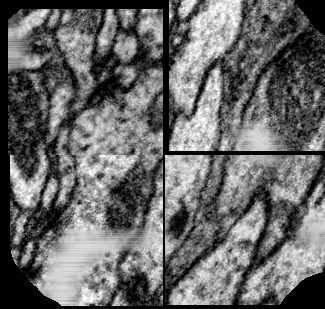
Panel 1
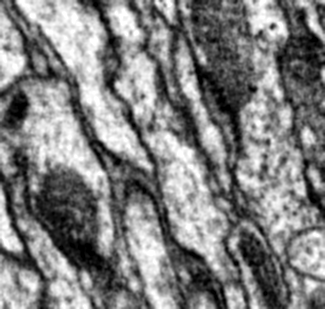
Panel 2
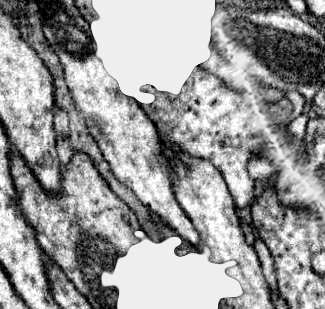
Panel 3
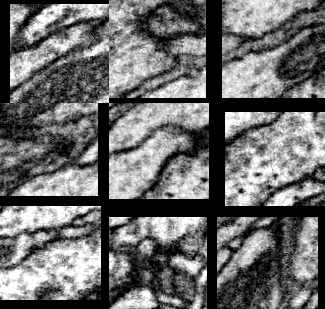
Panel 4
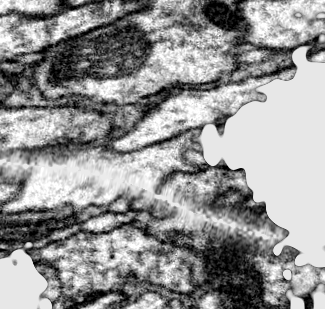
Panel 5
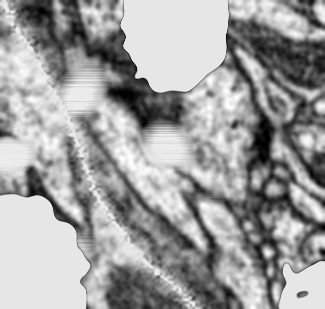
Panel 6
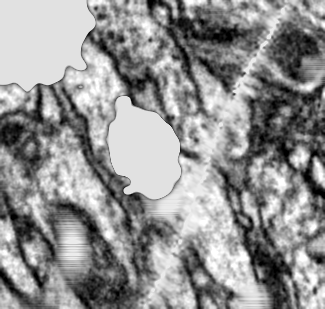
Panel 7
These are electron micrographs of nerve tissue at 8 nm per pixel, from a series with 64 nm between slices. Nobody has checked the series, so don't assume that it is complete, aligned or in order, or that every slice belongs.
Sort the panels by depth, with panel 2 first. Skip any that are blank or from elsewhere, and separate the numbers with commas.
2, 5, 7, 4, 3, 1, 6

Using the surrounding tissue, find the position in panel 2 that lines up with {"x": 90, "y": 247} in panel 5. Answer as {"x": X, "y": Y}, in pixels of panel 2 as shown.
{"x": 268, "y": 211}

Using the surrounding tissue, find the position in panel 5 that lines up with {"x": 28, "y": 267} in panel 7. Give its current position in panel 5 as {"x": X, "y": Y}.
{"x": 81, "y": 3}

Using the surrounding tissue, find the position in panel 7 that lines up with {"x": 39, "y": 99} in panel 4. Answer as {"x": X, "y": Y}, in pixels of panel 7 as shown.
{"x": 106, "y": 296}

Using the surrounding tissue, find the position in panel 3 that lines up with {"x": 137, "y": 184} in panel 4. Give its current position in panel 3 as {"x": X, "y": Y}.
{"x": 203, "y": 175}

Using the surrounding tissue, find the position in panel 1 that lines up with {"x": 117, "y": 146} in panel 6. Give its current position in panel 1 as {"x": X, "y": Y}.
{"x": 189, "y": 184}

